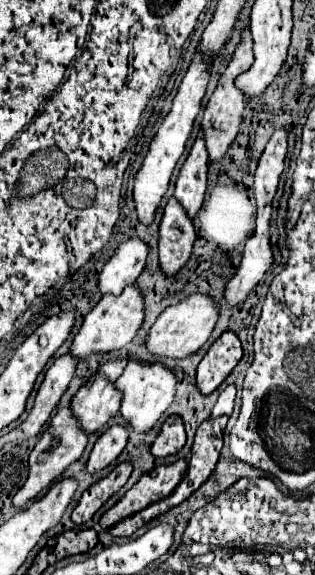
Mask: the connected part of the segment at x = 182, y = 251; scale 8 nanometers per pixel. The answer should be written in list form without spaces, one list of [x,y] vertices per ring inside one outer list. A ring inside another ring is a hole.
[[[170,197],[160,223],[160,267],[168,277],[174,277],[190,259],[194,245],[194,227],[180,203]]]

